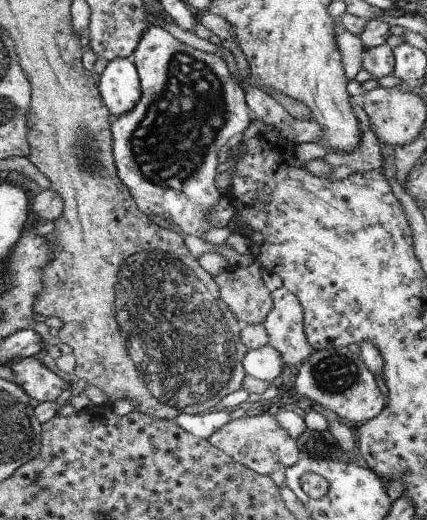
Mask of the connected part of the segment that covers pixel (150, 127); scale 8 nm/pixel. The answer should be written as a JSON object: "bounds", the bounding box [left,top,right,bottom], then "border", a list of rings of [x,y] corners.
{"bounds":[111,25,254,238],"border":[[[152,25],[143,33],[143,37],[141,37],[141,41],[139,41],[137,49],[133,51],[131,58],[137,68],[141,97],[137,105],[135,105],[135,109],[131,109],[129,113],[123,113],[123,115],[120,115],[116,120],[111,120],[112,154],[118,176],[126,185],[126,188],[129,189],[135,203],[137,203],[137,207],[139,207],[145,215],[165,217],[165,219],[169,219],[175,227],[179,227],[181,233],[185,233],[185,235],[194,235],[195,238],[203,237],[212,227],[211,223],[209,223],[209,215],[213,213],[215,205],[219,203],[219,200],[224,195],[219,193],[219,189],[217,189],[217,185],[215,185],[217,167],[220,167],[219,151],[221,151],[221,147],[223,147],[233,135],[243,133],[243,131],[247,129],[249,123],[254,119],[251,110],[245,102],[245,92],[242,90],[241,86],[239,86],[239,83],[231,77],[227,63],[223,58],[219,57],[219,55],[213,55],[213,53],[208,53],[182,43],[171,35],[171,33],[159,26]]]}

